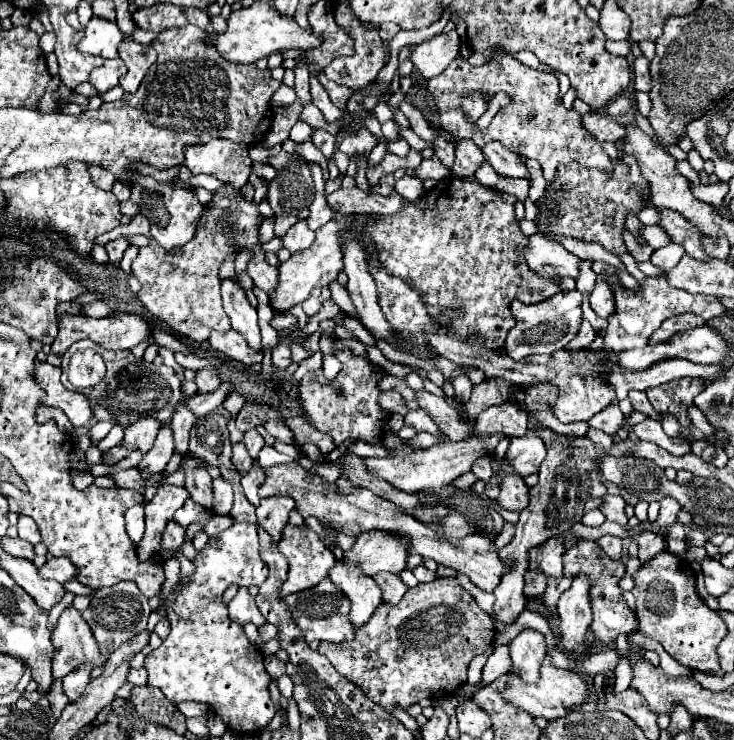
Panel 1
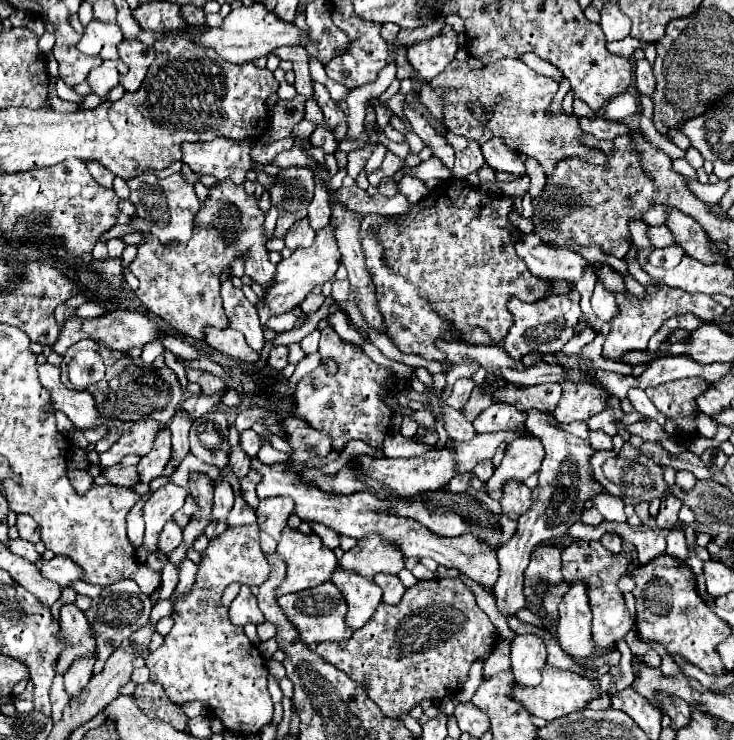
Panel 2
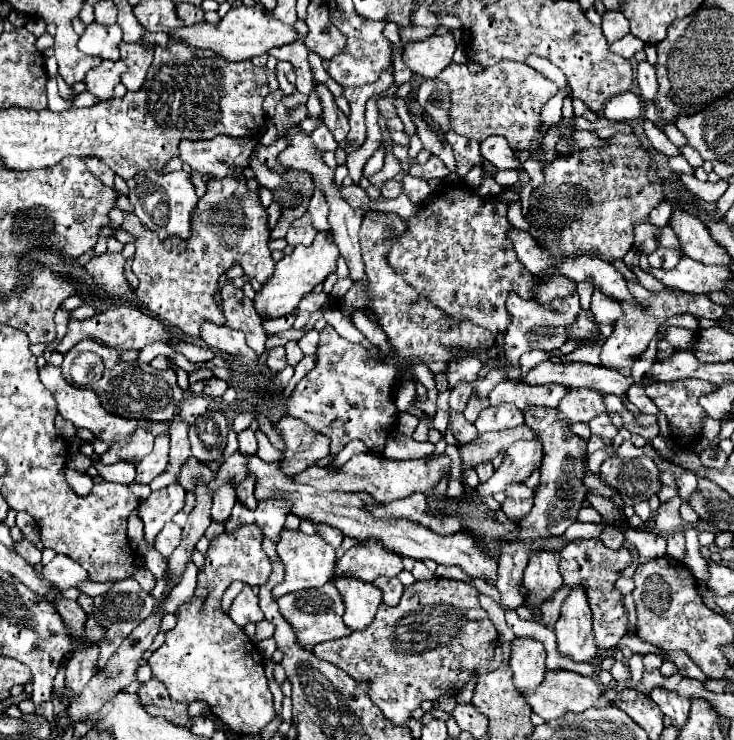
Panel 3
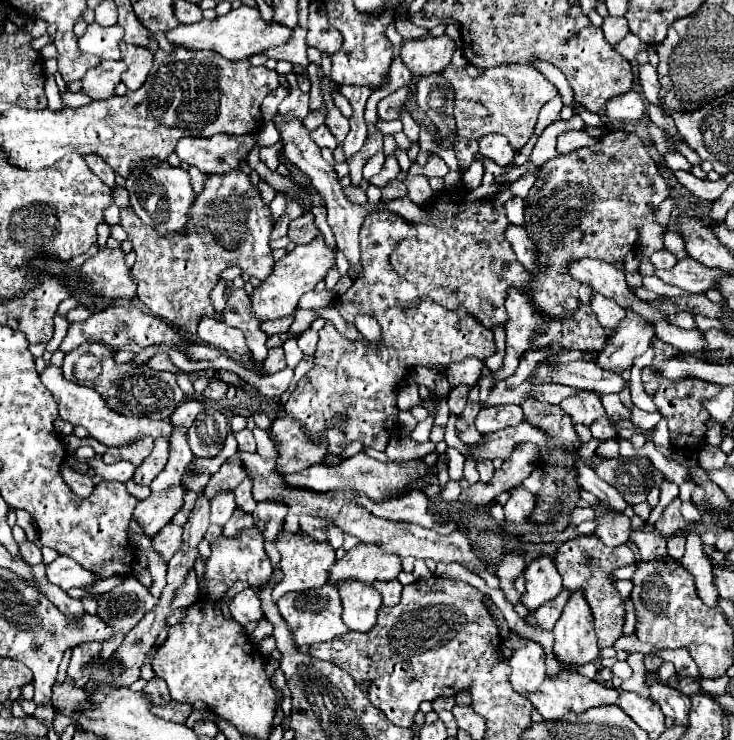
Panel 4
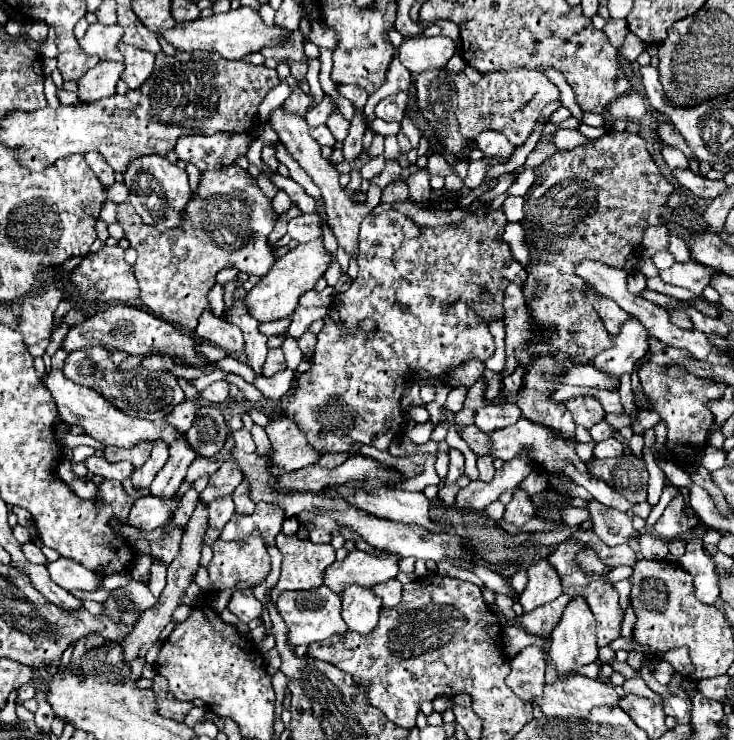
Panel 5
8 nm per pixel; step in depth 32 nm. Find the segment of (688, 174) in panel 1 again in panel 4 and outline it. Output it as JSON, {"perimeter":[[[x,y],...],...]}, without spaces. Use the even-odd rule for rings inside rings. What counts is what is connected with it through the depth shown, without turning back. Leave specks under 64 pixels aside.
{"perimeter":[[[672,152],[672,154],[664,154],[666,166],[674,172],[674,170],[684,170],[684,172],[692,172],[690,162],[680,154],[680,152]]]}

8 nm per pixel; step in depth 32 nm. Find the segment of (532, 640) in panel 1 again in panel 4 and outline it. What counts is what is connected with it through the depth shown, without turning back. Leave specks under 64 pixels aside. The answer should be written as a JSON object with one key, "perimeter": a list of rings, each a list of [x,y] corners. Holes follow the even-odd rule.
{"perimeter":[[[528,640],[522,648],[516,648],[512,658],[508,660],[512,674],[510,682],[516,692],[522,692],[524,696],[538,692],[538,686],[546,678],[546,668],[544,668],[544,648],[538,642]]]}

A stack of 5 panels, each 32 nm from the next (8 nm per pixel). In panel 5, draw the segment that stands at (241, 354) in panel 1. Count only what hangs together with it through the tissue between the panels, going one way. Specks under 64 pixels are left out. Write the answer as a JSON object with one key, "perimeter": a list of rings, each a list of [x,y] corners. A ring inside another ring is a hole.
{"perimeter":[[[204,312],[200,316],[196,334],[202,340],[208,340],[208,342],[224,348],[226,352],[242,352],[244,350],[244,338],[242,338],[240,328],[234,328],[232,324],[214,316],[212,312]]]}

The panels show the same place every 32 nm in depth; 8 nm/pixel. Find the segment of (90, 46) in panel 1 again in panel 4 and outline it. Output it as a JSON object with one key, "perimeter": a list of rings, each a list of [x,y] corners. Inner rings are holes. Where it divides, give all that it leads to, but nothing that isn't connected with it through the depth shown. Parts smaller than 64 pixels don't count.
{"perimeter":[[[90,24],[84,32],[84,36],[78,40],[78,48],[88,54],[98,54],[98,58],[104,60],[120,60],[120,40],[124,36],[124,28],[114,24],[114,26],[100,26],[100,24]]]}

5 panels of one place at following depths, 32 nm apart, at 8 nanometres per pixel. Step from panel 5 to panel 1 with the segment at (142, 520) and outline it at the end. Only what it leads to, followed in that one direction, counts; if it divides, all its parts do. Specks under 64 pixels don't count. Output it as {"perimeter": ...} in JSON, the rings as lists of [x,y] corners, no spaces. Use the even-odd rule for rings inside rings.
{"perimeter":[[[160,486],[156,496],[144,506],[146,508],[146,534],[142,538],[137,554],[140,561],[148,560],[160,552],[160,540],[166,524],[174,518],[174,512],[190,498],[188,490],[182,486]]]}

